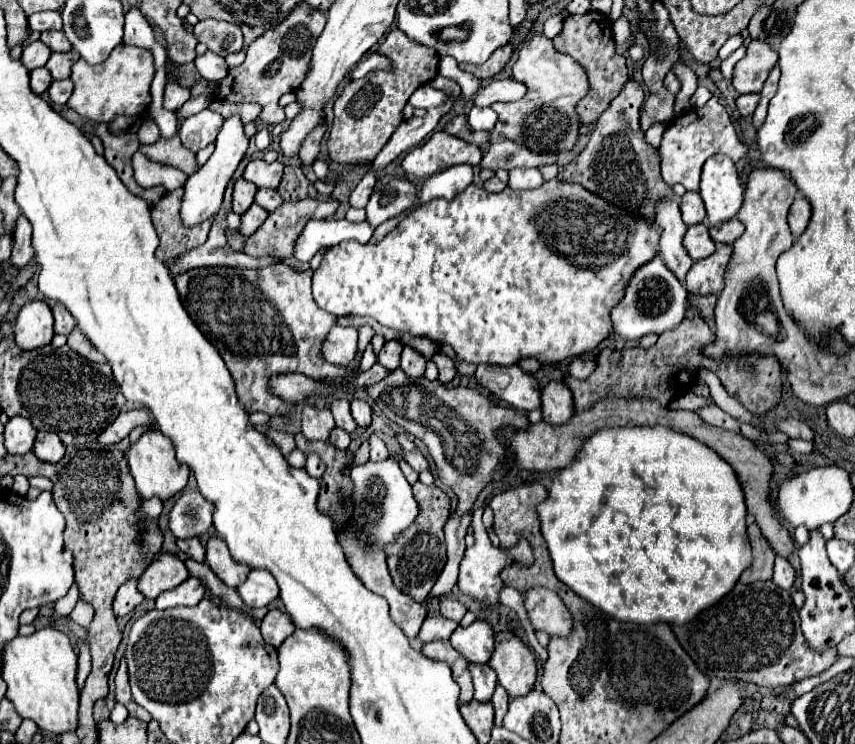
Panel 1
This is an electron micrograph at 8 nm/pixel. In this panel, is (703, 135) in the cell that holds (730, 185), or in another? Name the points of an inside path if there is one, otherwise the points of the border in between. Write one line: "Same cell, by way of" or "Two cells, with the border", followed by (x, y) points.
Two cells, with the border (699, 192), (701, 172), (704, 163), (710, 157), (724, 154), (730, 157), (736, 164)

